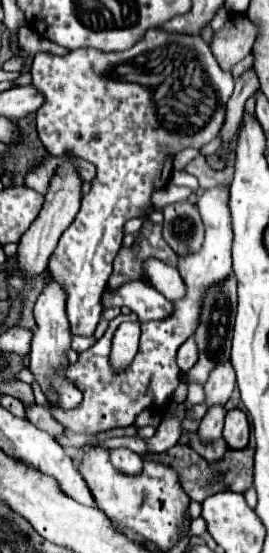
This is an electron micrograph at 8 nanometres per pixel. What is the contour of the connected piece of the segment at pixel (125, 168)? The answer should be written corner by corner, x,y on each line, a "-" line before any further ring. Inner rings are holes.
150,29
132,49
120,53
100,53
98,49
72,49
62,57
54,53
36,53
30,73
32,85
44,95
44,103
36,111
36,121
46,151
58,157
72,155
86,159
96,167
96,177
90,181
90,193
82,197
80,211
60,237
48,267
52,275
66,275
70,277
68,281
76,281
76,295
68,313
72,311
72,315
76,315
76,335
92,335
102,313
100,295
104,283
98,285
94,283
94,277
88,275
106,275
108,283
114,257
122,245
124,223
132,217
148,215
152,193
170,181
172,159
178,151
186,147
200,149
218,135
234,81
230,73
220,69
200,35
162,33
162,29

